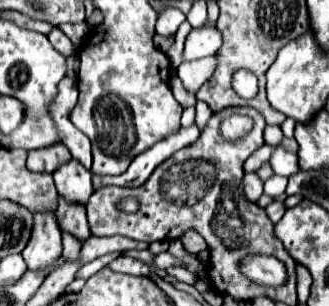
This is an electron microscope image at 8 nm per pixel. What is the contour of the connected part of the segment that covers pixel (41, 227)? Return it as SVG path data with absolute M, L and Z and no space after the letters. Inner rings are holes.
M34 213L32 239L22 251L28 271L44 271L54 267L60 253L62 253L62 237L60 229L56 227L54 213Z

